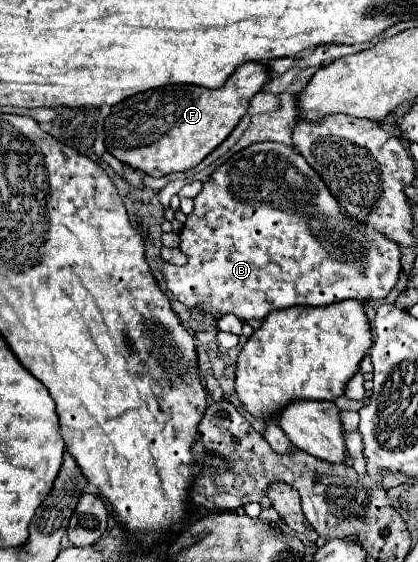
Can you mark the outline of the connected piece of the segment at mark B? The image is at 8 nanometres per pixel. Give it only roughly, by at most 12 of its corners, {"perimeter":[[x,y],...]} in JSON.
{"perimeter":[[290,146],[194,198],[168,290],[242,322],[382,300],[400,248]]}

